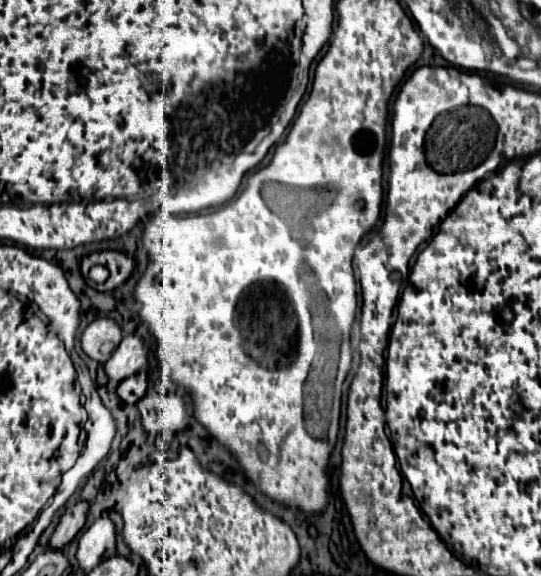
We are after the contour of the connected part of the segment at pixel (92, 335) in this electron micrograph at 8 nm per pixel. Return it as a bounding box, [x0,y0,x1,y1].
[81,318,121,364]

